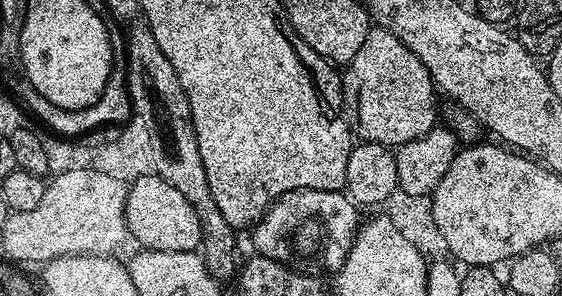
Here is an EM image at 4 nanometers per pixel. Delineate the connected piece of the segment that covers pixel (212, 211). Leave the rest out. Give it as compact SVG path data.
M148 25L128 27L128 38L125 44L127 55L127 77L129 95L133 101L133 114L147 128L147 136L151 136L151 152L155 160L155 173L167 180L171 188L179 188L187 199L187 204L195 208L195 216L201 221L201 244L199 253L205 260L205 266L211 276L218 280L232 279L239 270L239 258L233 253L237 250L237 238L233 226L223 220L223 212L219 212L219 204L215 204L215 196L211 196L211 188L207 184L207 172L203 172L203 156L199 156L199 140L195 136L191 108L187 100L187 92L179 84L179 76L175 68L171 68L171 60L163 56L163 48L155 44L155 36Z

